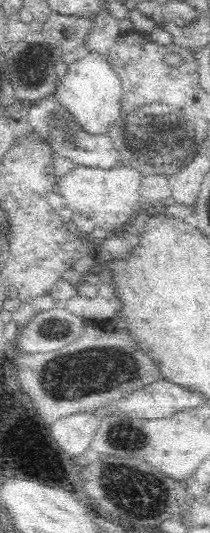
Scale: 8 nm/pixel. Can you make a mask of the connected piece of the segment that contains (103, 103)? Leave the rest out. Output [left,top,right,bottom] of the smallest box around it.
[53,53,120,135]

